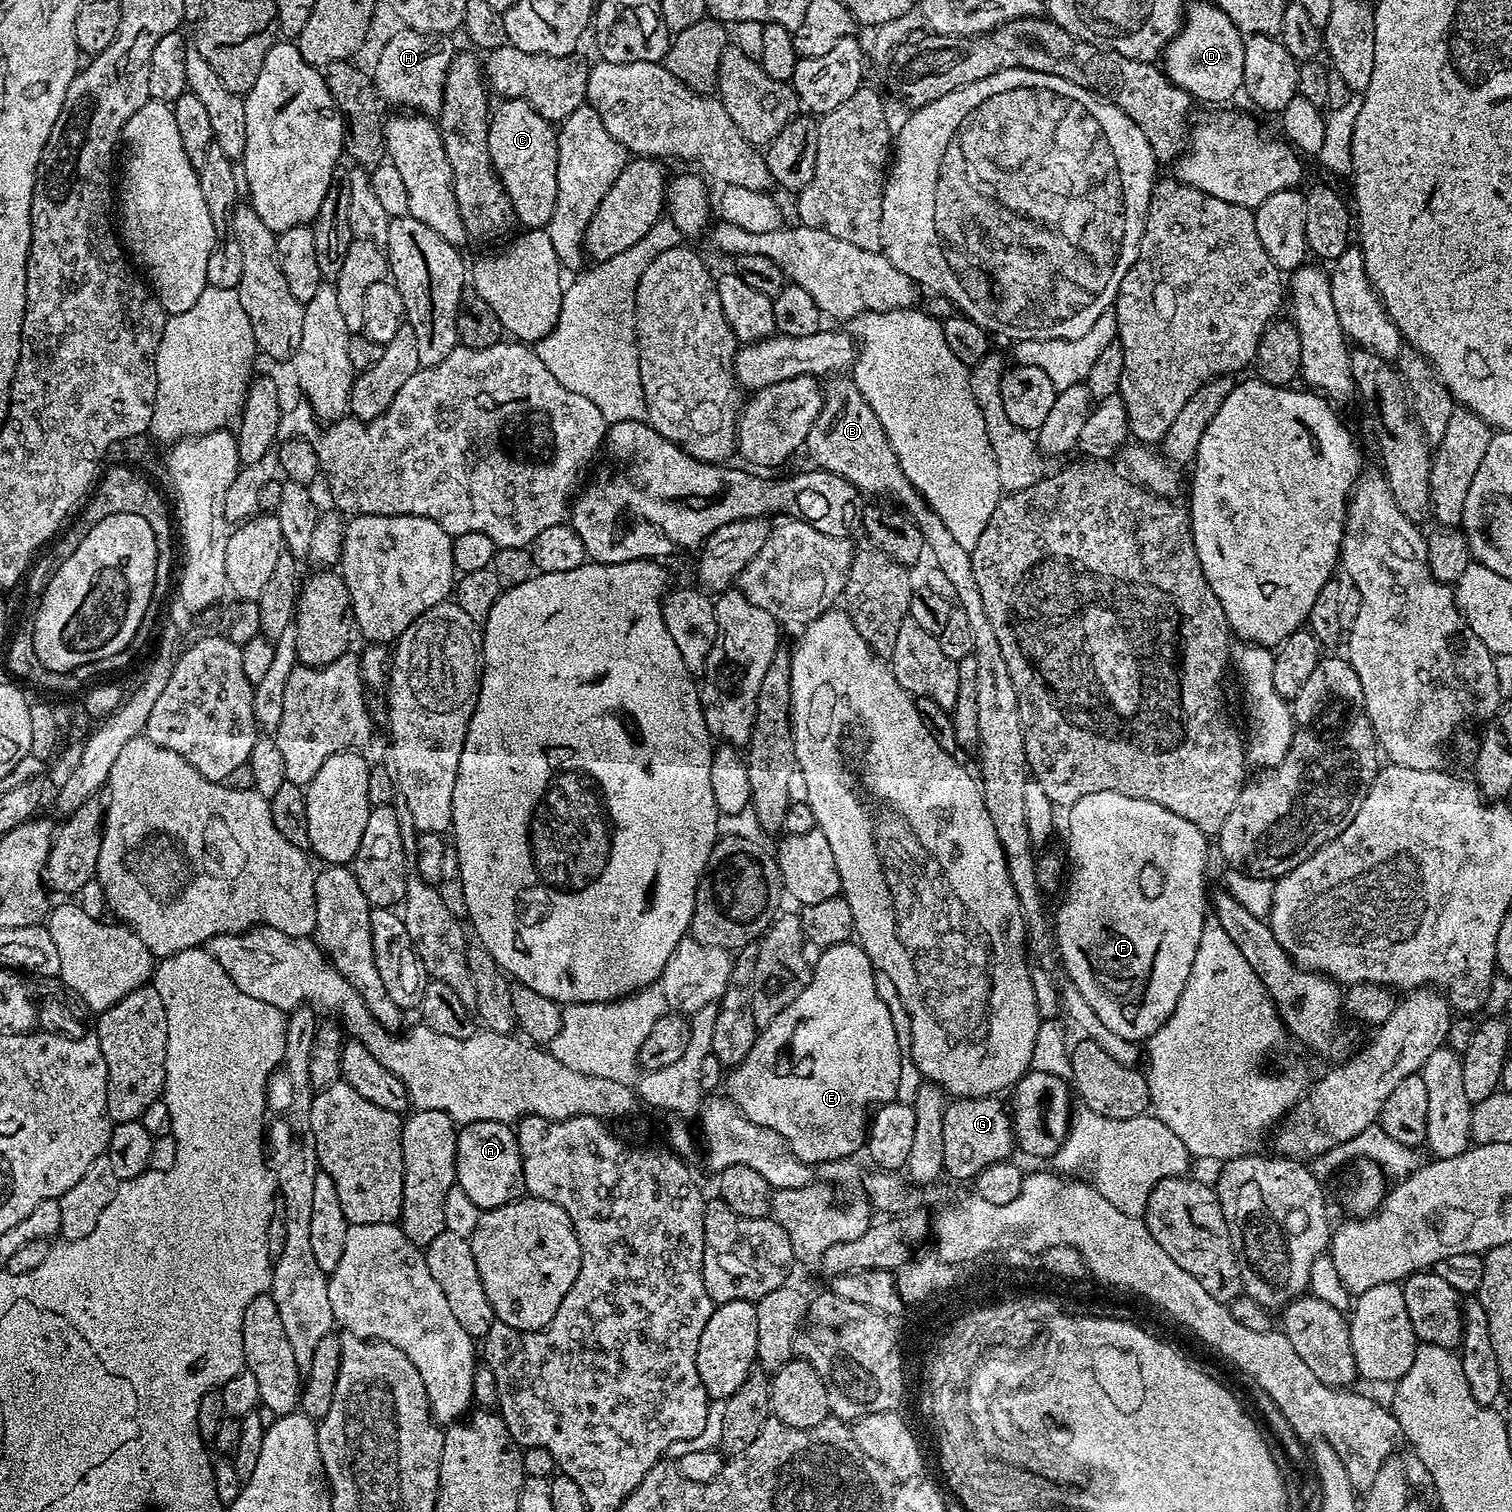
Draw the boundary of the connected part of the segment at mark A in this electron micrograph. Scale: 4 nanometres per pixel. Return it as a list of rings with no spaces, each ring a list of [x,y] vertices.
[[[479,1120],[457,1131],[456,1184],[482,1210],[513,1204],[525,1195],[520,1147],[512,1124]]]

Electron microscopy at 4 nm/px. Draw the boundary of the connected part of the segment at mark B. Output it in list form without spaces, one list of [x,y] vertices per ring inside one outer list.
[[[836,374],[823,385],[824,405],[814,422],[810,426],[810,434],[806,441],[806,452],[812,455],[812,460],[817,469],[833,472],[842,478],[846,478],[855,488],[865,497],[877,496],[877,501],[887,502],[908,513],[916,524],[922,530],[924,542],[927,551],[932,552],[935,563],[954,582],[954,592],[956,594],[955,603],[966,614],[970,621],[970,631],[974,634],[974,646],[972,654],[978,662],[978,753],[980,752],[980,772],[978,771],[978,783],[984,793],[986,810],[990,814],[990,822],[994,822],[994,834],[998,834],[998,842],[1002,842],[1002,850],[1006,858],[1006,870],[1010,874],[1010,880],[1014,882],[1014,892],[1018,894],[1020,909],[1024,915],[1024,929],[1028,934],[1026,941],[1027,951],[1031,959],[1040,963],[1040,968],[1044,972],[1057,971],[1058,953],[1056,951],[1056,939],[1054,937],[1054,928],[1050,921],[1050,916],[1044,913],[1044,900],[1046,894],[1038,886],[1038,874],[1036,873],[1037,853],[1034,851],[1032,835],[1026,822],[1026,786],[1030,779],[1028,770],[1028,759],[1026,758],[1026,746],[1024,745],[1024,735],[1022,734],[1022,718],[1018,714],[1018,694],[1014,694],[1014,682],[1010,679],[1010,669],[1006,666],[1006,658],[1002,658],[1002,646],[998,646],[998,637],[994,635],[994,626],[990,626],[990,618],[986,618],[986,606],[982,606],[982,594],[978,594],[978,582],[974,582],[972,573],[972,558],[969,549],[958,546],[954,542],[954,534],[946,530],[946,522],[938,518],[938,514],[925,502],[920,491],[913,486],[906,478],[894,450],[890,446],[890,438],[886,438],[886,430],[882,422],[870,410],[870,402],[858,390],[858,386],[853,382],[851,375]]]

